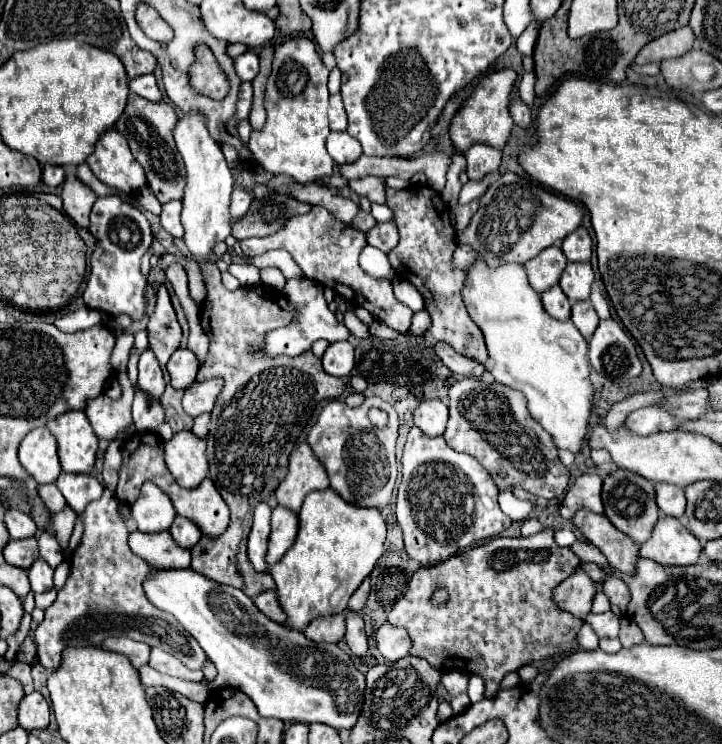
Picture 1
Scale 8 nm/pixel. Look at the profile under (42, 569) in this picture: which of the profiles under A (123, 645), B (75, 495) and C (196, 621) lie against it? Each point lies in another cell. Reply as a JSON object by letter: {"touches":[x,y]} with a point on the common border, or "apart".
{"A":"apart","B":"apart","C":"apart"}

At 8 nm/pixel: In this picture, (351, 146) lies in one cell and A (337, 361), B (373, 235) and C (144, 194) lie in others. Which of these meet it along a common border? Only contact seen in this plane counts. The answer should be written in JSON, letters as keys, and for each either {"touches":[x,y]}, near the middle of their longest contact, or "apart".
{"A":"apart","B":"apart","C":"apart"}

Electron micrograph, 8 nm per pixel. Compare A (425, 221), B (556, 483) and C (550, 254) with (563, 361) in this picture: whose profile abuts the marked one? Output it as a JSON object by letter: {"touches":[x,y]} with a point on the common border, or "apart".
{"A":{"touches":[470,317]},"B":{"touches":[527,411]},"C":{"touches":[528,281]}}

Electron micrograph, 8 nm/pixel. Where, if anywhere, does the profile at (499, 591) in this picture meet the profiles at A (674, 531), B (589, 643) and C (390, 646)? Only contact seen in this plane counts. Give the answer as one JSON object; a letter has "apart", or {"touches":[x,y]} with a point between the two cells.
{"A":"apart","B":{"touches":[577,635]},"C":{"touches":[406,631]}}

